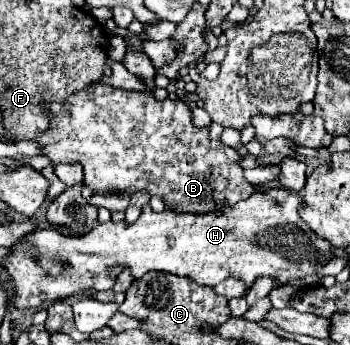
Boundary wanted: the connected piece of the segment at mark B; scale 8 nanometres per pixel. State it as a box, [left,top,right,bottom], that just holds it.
[34,82,254,214]

